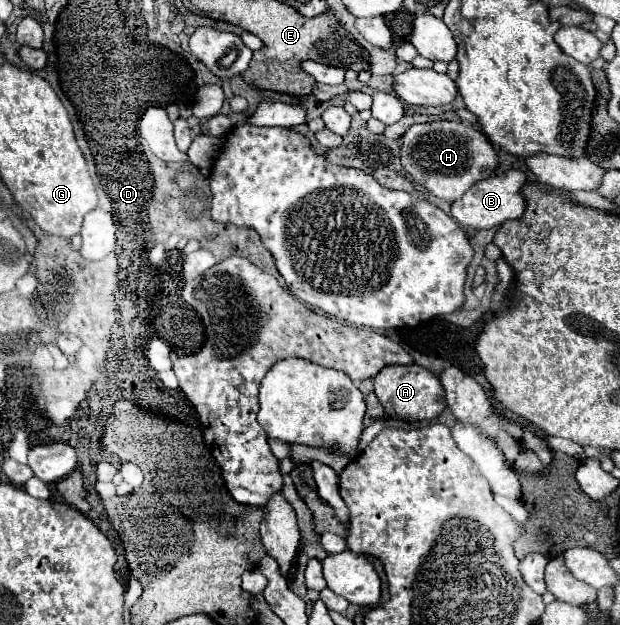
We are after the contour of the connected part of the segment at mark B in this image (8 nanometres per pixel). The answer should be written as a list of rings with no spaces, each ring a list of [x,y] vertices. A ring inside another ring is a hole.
[[[507,171],[503,175],[479,181],[459,201],[451,203],[451,217],[463,227],[471,227],[471,229],[491,229],[505,223],[507,219],[513,217],[517,219],[525,209],[525,201],[521,199],[523,183],[525,183],[525,173],[521,171]]]

